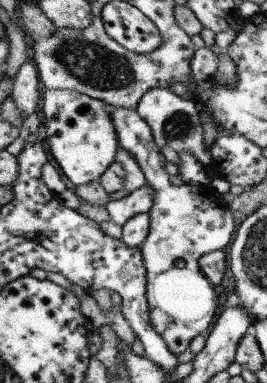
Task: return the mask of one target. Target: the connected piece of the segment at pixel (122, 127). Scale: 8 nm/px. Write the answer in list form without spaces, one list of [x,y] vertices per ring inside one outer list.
[[[109,107],[108,111],[112,116],[119,146],[133,156],[145,175],[146,184],[154,188],[153,206],[148,212],[150,216],[149,232],[139,247],[146,268],[146,297],[150,311],[150,323],[166,342],[169,352],[177,356],[181,352],[185,352],[193,338],[203,334],[215,318],[215,310],[217,310],[219,302],[215,286],[202,273],[198,260],[203,255],[225,248],[233,240],[233,232],[235,232],[233,212],[225,204],[224,197],[209,184],[180,187],[171,184],[169,175],[165,171],[165,156],[154,142],[149,125],[136,110]]]

